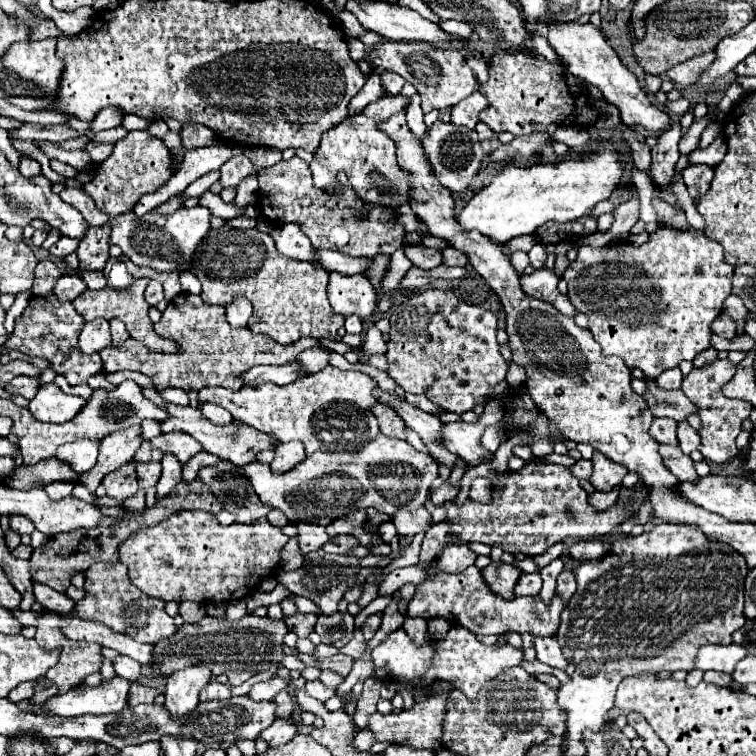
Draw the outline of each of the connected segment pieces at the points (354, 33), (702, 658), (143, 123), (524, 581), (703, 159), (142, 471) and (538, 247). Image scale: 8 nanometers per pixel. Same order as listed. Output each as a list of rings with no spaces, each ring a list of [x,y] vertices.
[[[340,11],[338,13],[338,21],[340,21],[346,37],[360,37],[362,33],[366,33],[366,29],[358,23],[358,19],[348,11]]]
[[[706,645],[698,651],[698,661],[696,667],[702,671],[714,669],[722,673],[734,673],[736,663],[744,659],[748,651],[740,645]]]
[[[126,115],[124,121],[122,121],[122,127],[126,127],[128,131],[148,129],[150,127],[150,119],[144,119],[144,117],[138,117],[138,115]]]
[[[528,573],[528,575],[520,575],[520,581],[514,589],[514,595],[516,597],[522,597],[522,595],[538,595],[538,591],[542,589],[542,579],[540,579],[540,573]]]
[[[716,137],[714,143],[710,143],[704,149],[696,149],[694,153],[690,153],[688,161],[690,165],[708,165],[708,167],[716,167],[726,155],[726,141],[720,137]]]
[[[134,461],[136,463],[136,473],[138,473],[138,485],[142,489],[148,489],[148,487],[154,487],[160,479],[160,471],[162,471],[162,465],[160,461],[148,461],[148,463],[140,463],[140,461]]]
[[[536,243],[528,251],[528,255],[530,255],[530,263],[532,263],[534,269],[542,269],[544,267],[544,263],[546,263],[546,251],[544,251],[544,245],[542,243]]]

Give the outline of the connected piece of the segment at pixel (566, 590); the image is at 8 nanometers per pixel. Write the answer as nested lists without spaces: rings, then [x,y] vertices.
[[[562,571],[558,575],[558,585],[556,585],[556,591],[562,599],[570,599],[570,595],[574,595],[576,591],[576,579],[574,579],[574,573],[572,571]]]

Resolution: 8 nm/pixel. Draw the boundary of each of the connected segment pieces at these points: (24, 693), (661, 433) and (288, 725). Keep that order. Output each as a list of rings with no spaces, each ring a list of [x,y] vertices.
[[[30,681],[30,683],[22,683],[22,685],[14,687],[14,689],[8,693],[8,699],[10,699],[10,701],[14,701],[14,703],[18,703],[18,701],[28,699],[28,697],[30,697],[30,693],[34,693],[34,685],[32,685],[32,681]]]
[[[658,417],[658,419],[652,421],[650,433],[652,433],[654,439],[658,439],[658,443],[664,443],[664,445],[678,445],[674,425],[676,425],[676,421],[672,421],[672,419],[664,419],[664,417]]]
[[[276,719],[260,737],[262,737],[270,747],[276,747],[276,745],[284,745],[284,743],[292,741],[296,733],[298,733],[298,727],[296,727],[294,721]]]

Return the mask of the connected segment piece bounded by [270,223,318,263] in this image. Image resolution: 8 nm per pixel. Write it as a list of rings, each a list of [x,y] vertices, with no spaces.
[[[294,223],[278,225],[270,235],[276,241],[278,251],[284,253],[286,257],[300,259],[300,261],[310,261],[310,263],[318,261],[316,249],[312,247],[310,239],[298,229],[298,225],[294,225]]]

